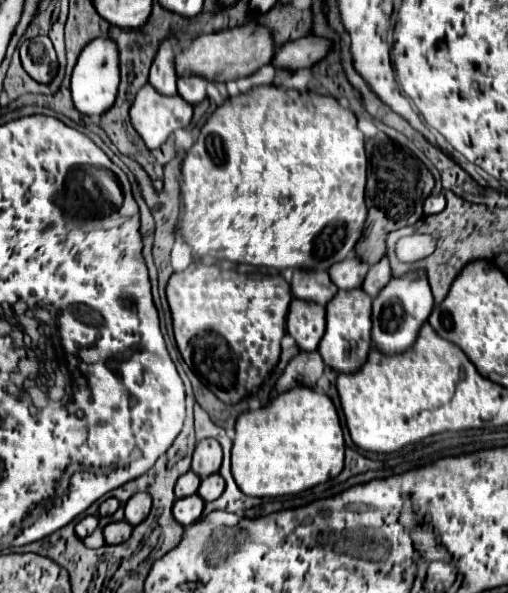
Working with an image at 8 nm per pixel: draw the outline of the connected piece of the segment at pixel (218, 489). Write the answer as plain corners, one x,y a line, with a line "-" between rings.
214,473
212,477
206,477
206,479
200,483
198,495
200,495
206,503
210,503
210,501
216,501
216,499
222,495
222,491
224,491
224,479
222,479
218,473

